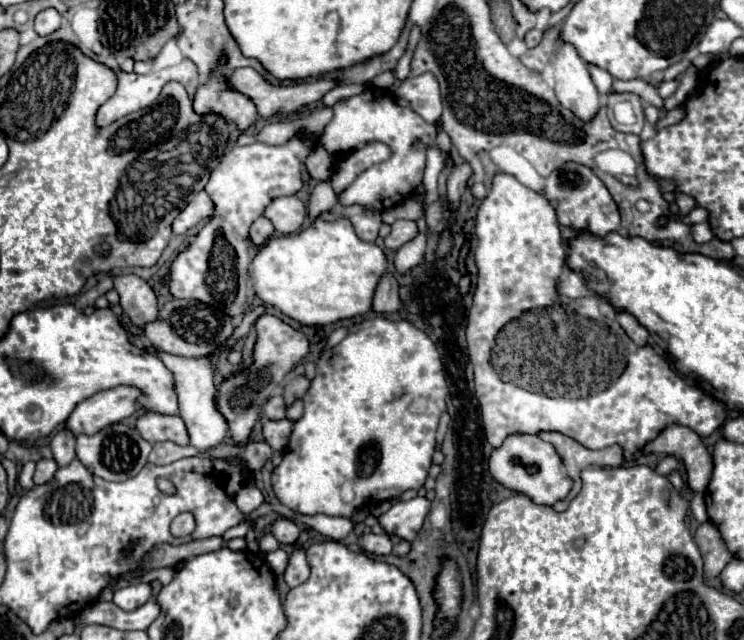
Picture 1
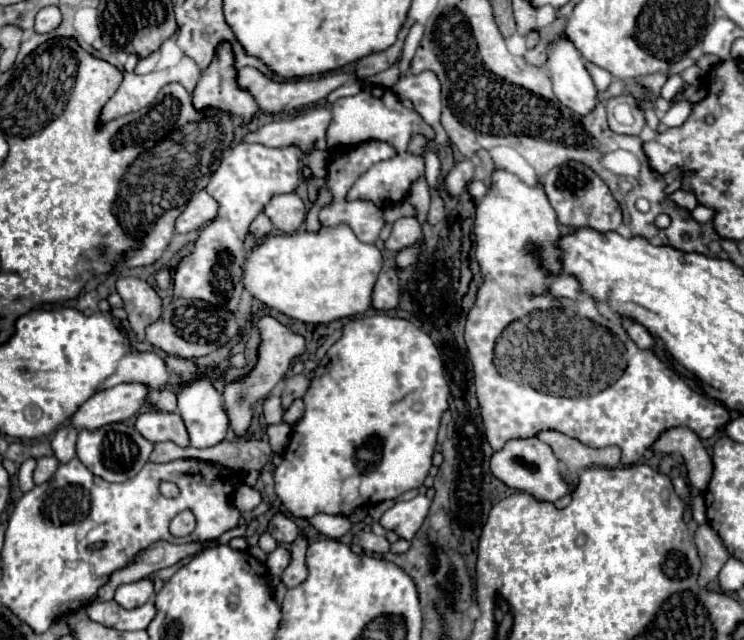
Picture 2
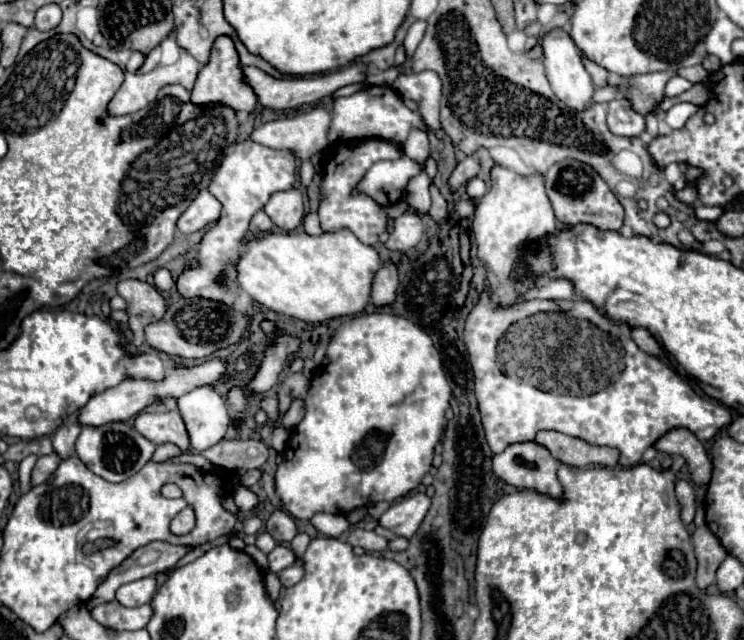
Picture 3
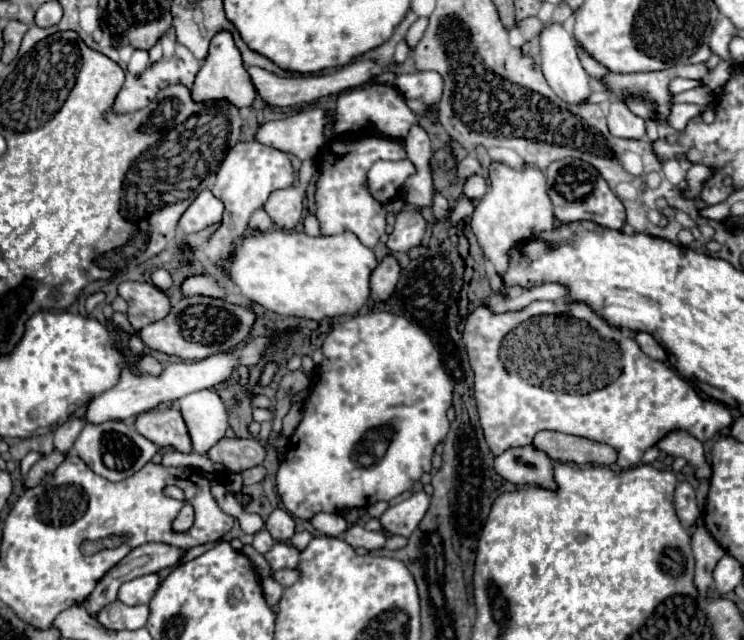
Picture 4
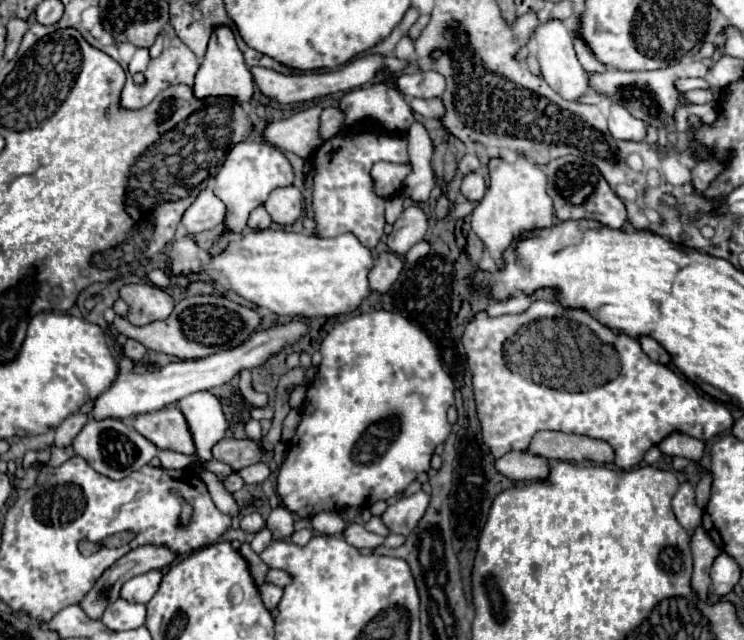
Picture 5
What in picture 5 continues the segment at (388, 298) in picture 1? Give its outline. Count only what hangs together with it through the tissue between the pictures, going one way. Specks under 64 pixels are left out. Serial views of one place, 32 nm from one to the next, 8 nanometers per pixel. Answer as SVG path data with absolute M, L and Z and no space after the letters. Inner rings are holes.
M380 252L374 268L368 274L370 288L376 292L388 292L396 282L402 266L404 266L402 258L398 258L394 252Z

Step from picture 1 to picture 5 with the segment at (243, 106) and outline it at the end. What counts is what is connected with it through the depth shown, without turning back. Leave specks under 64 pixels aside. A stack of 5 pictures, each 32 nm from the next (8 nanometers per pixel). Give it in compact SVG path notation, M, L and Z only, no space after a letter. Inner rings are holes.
M216 26L210 42L208 42L208 50L202 58L200 70L196 74L196 82L194 82L194 96L196 98L206 98L206 96L220 96L220 94L230 94L236 102L244 104L252 98L252 74L250 68L244 64L244 56L236 46L234 34L228 26Z

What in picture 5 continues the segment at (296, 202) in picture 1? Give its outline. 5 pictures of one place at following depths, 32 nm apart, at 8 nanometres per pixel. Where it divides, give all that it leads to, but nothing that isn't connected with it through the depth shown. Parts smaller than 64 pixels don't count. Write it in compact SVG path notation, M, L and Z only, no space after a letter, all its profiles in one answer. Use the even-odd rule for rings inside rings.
M284 186L270 192L268 202L264 202L264 208L268 204L268 214L274 222L282 226L290 226L298 220L302 214L302 192L296 186Z

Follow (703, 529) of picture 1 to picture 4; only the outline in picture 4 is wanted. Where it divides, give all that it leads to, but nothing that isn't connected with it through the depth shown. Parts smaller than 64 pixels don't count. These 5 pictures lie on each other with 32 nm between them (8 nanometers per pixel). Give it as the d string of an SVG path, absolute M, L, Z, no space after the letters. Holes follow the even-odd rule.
M698 526L692 534L692 552L696 560L694 584L698 592L704 594L712 584L712 570L716 562L724 556L724 550L716 544L716 540L710 536L710 532L704 526Z

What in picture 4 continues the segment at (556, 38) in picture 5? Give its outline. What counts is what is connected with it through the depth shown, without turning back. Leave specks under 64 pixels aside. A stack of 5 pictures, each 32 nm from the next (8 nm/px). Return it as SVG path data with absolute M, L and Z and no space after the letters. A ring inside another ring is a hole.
M548 24L540 30L538 34L538 46L540 46L540 68L542 74L546 78L546 82L550 84L550 88L564 100L570 104L580 104L584 102L590 92L592 92L592 78L586 74L586 70L582 68L578 54L576 54L576 40L572 36L572 32L568 28L564 28L562 24Z

